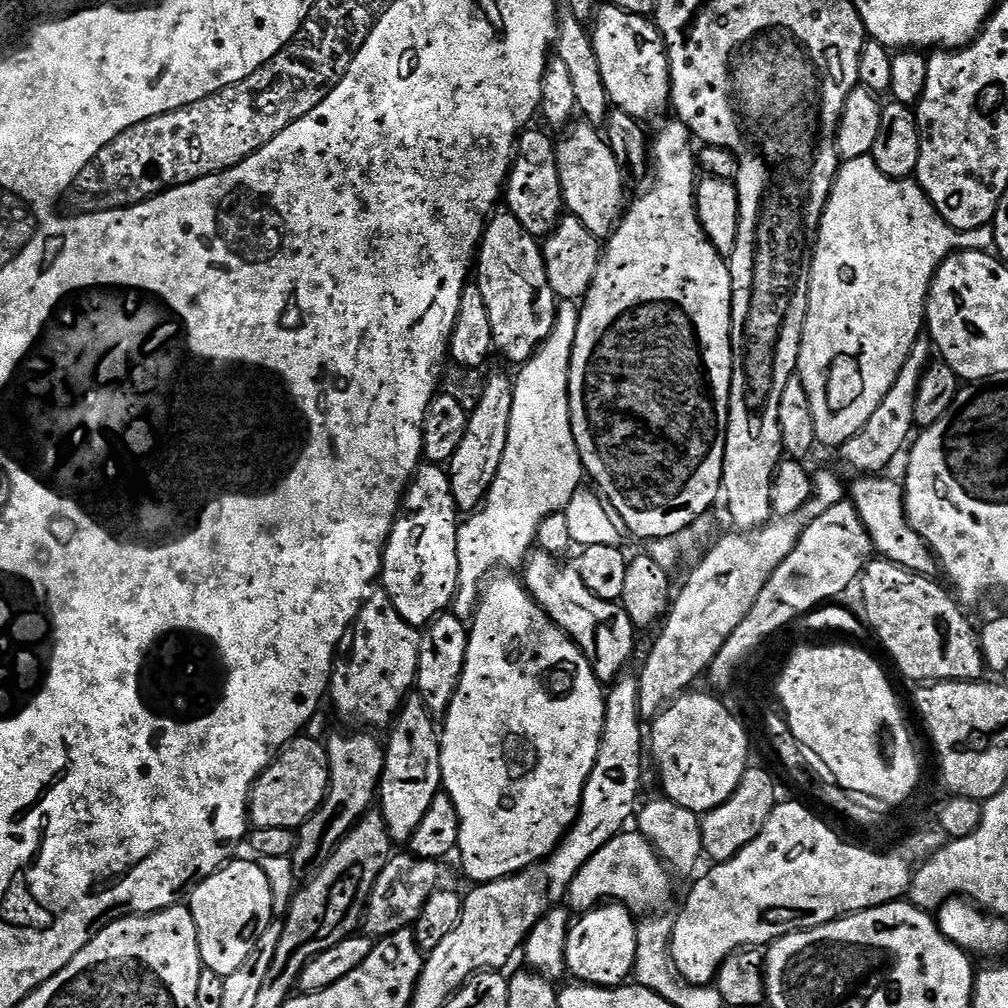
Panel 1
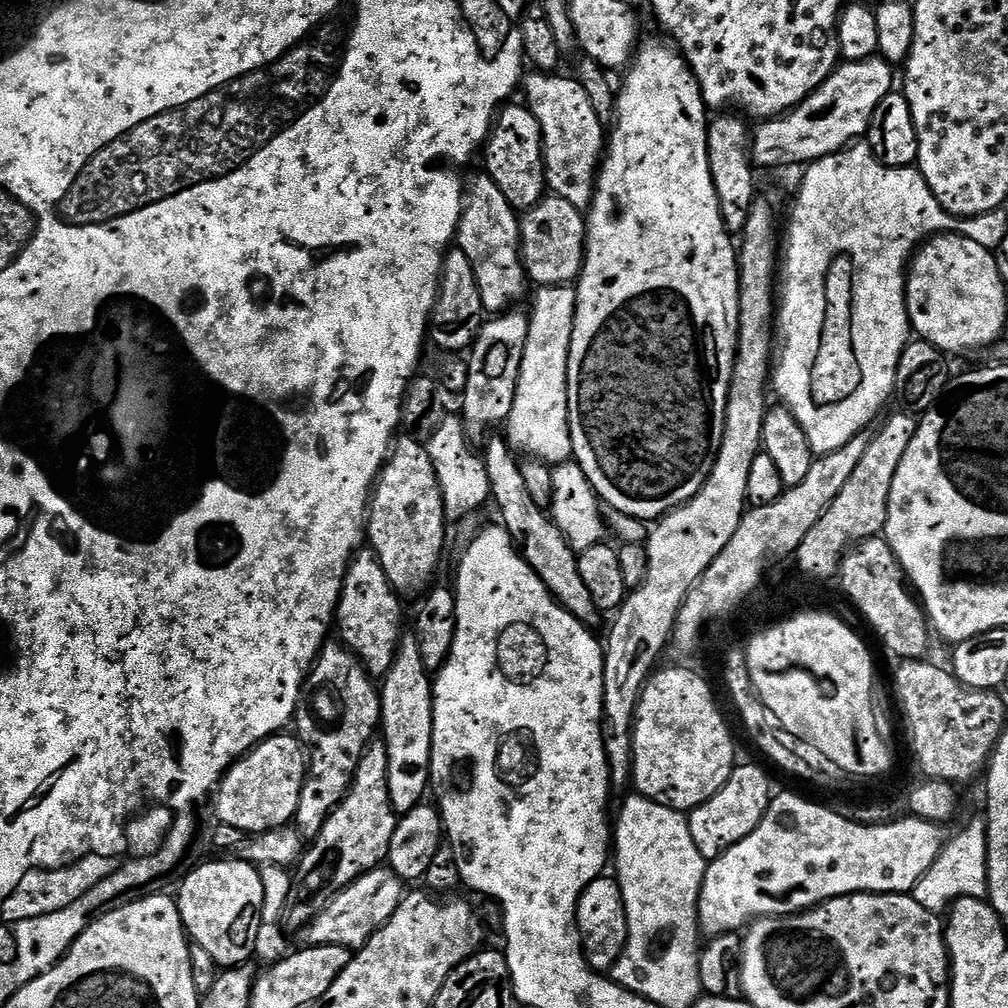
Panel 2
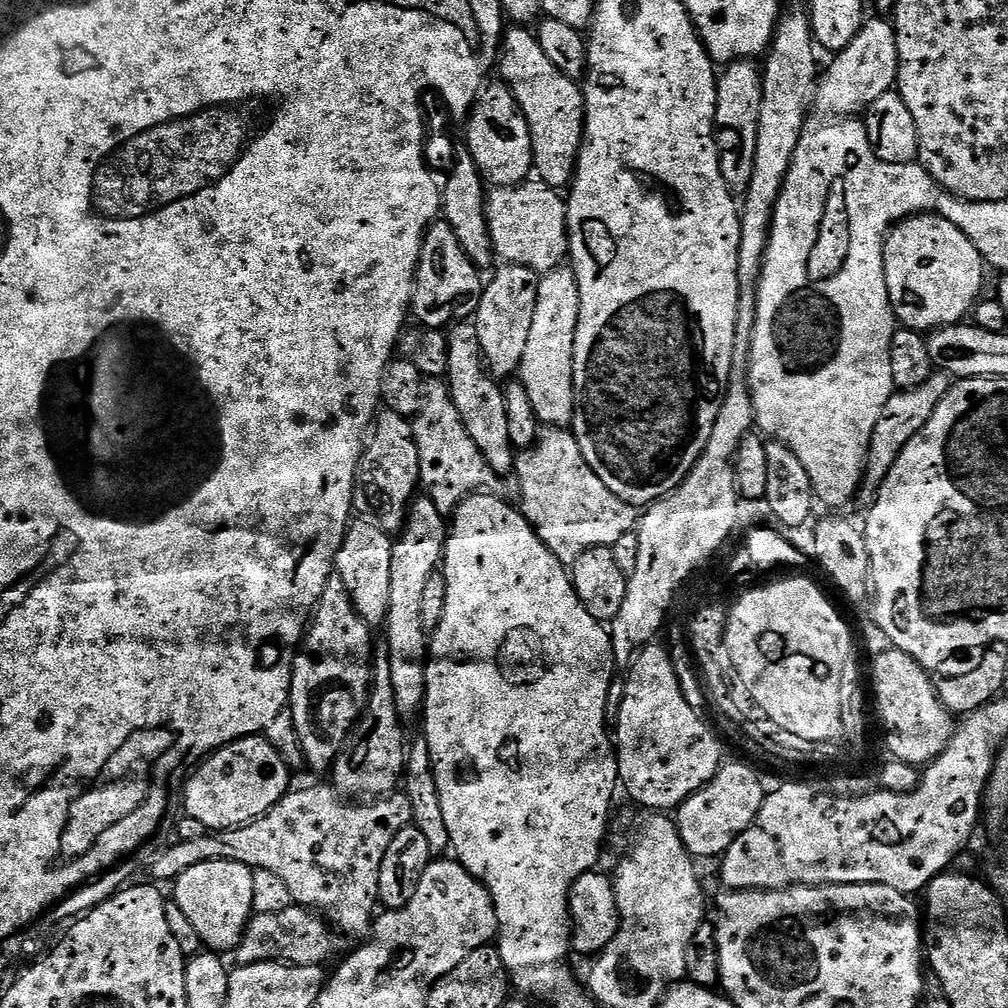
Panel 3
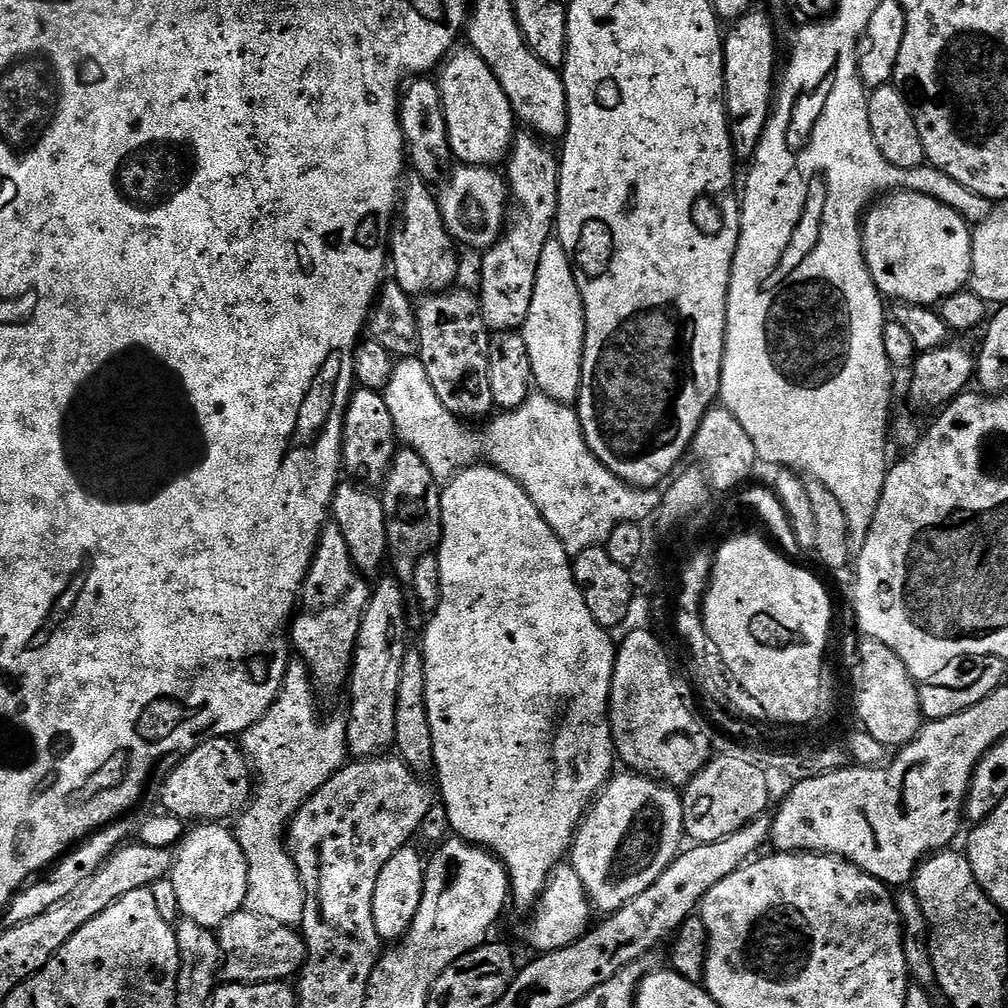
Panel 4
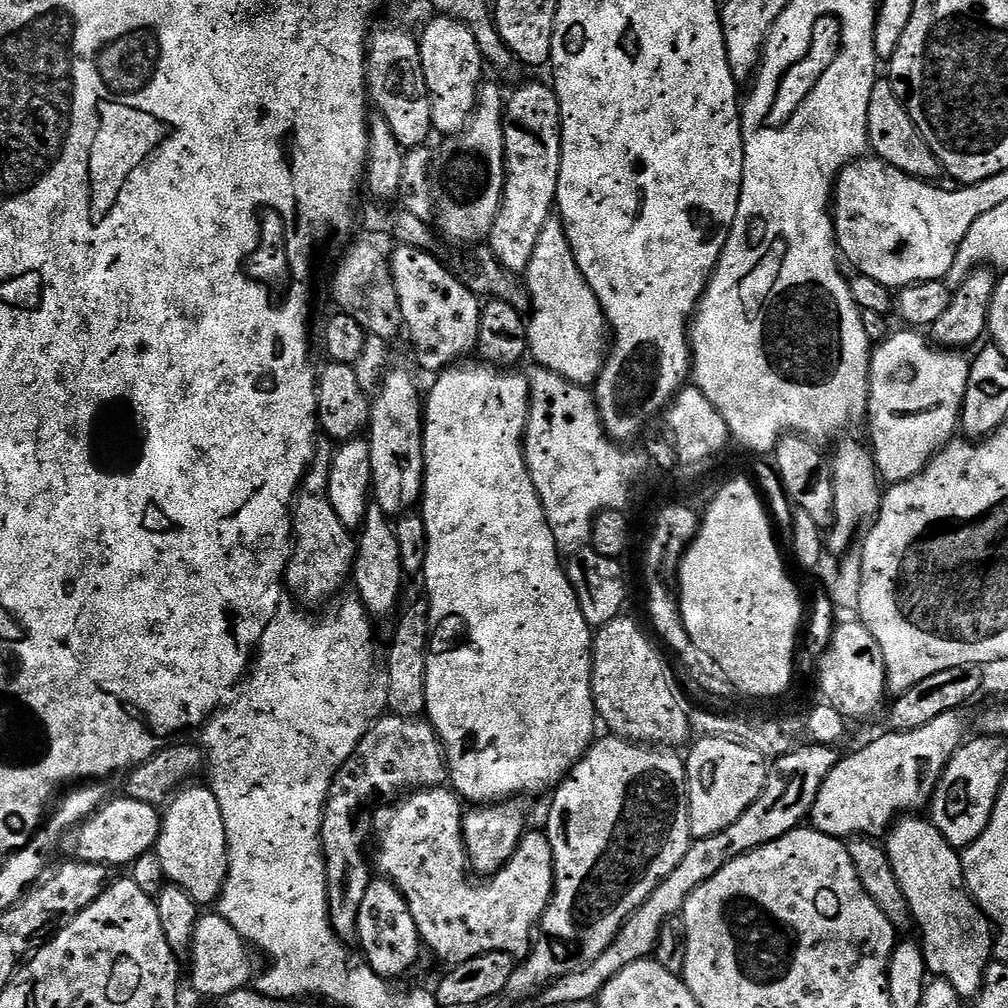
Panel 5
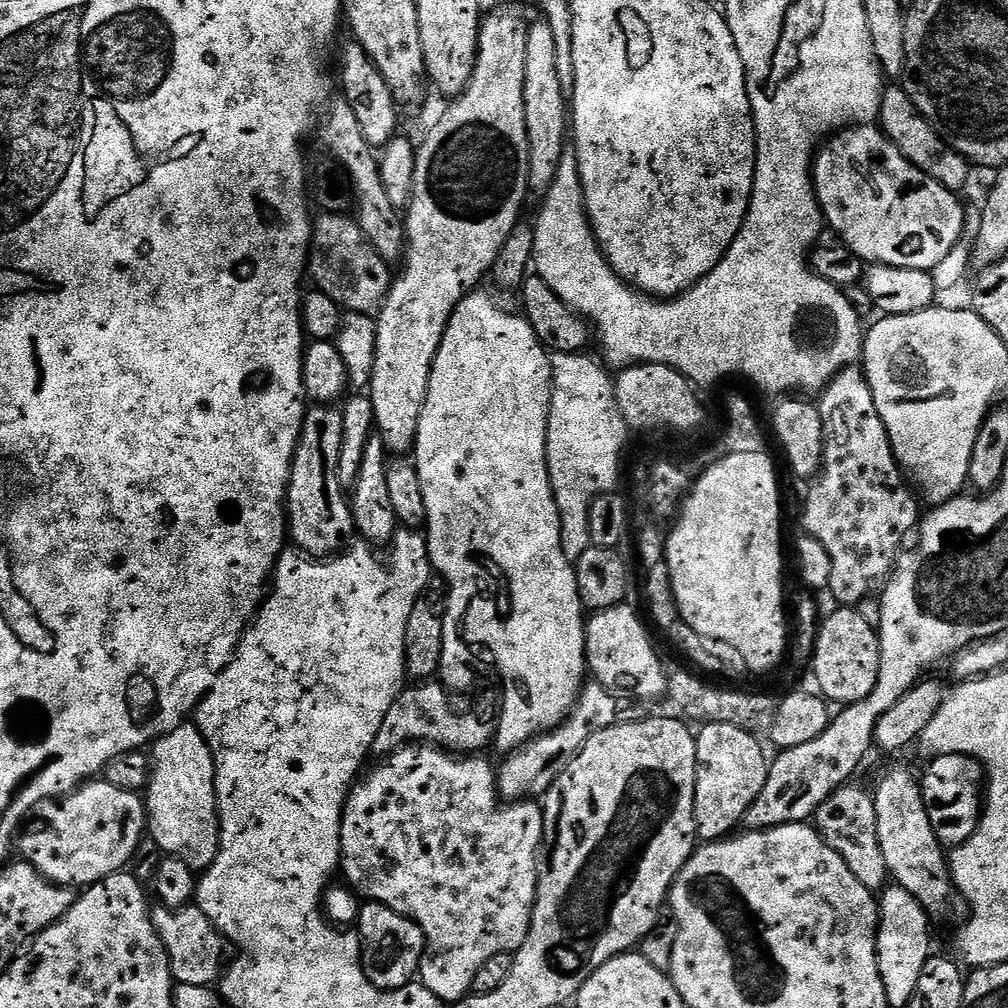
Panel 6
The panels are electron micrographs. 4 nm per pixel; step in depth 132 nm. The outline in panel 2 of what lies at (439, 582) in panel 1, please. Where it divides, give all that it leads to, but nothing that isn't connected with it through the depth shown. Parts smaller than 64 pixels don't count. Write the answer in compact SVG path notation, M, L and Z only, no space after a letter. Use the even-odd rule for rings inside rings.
M401 435L370 497L366 525L366 536L370 544L372 540L376 559L401 597L419 597L429 591L432 575L444 556L444 526L443 492L428 449L414 437Z

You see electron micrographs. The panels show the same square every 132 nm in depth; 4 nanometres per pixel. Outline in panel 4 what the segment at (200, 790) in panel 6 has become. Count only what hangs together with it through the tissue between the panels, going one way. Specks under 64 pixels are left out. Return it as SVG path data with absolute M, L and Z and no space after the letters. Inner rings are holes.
M200 822L196 828L187 833L180 841L174 852L170 879L174 884L175 893L178 896L180 915L185 920L198 922L198 926L206 926L213 930L219 928L234 913L245 907L248 899L248 867L246 866L246 854L242 854L242 846L237 842L233 829L220 822Z

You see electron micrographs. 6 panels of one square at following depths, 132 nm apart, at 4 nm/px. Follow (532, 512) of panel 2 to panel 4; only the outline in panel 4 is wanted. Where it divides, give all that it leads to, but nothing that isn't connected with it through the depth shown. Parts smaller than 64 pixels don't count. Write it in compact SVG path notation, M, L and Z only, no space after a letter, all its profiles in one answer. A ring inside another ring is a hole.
M456 291L437 292L419 301L416 308L420 331L418 357L425 364L427 377L446 410L459 418L487 417L494 408L488 361L490 330L482 318L479 295L475 291Z

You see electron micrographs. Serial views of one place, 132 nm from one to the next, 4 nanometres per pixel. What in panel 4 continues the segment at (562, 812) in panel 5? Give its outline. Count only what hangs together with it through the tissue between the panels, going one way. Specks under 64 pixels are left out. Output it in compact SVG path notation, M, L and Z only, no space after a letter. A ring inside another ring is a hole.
M624 770L621 773L621 776L620 773L613 775L612 779L605 784L604 791L596 797L592 807L588 809L588 815L581 820L579 828L576 829L576 838L573 840L570 849L572 869L578 874L578 878L582 878L582 886L588 891L588 900L592 904L593 909L597 913L604 912L600 914L617 912L623 904L630 902L634 898L638 898L638 894L642 894L642 890L654 886L654 882L666 871L670 866L670 862L680 855L682 845L686 840L684 834L684 801L681 793L673 785L665 784L651 776L641 776L631 770Z

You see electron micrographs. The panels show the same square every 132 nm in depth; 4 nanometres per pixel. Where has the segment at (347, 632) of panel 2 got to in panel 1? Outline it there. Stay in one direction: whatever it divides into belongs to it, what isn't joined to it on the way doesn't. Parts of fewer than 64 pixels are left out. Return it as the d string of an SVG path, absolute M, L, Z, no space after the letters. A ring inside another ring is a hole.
M382 590L373 591L350 629L352 649L348 657L344 661L341 659L332 669L330 700L332 696L337 714L349 720L352 726L364 730L387 729L403 708L404 701L409 699L416 683L420 638L421 633L409 626L398 610L394 610L394 602L390 602L388 595Z

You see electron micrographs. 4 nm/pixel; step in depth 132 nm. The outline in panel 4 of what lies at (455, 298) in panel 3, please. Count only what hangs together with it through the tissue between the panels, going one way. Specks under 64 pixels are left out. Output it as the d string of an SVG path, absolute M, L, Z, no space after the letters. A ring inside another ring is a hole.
M419 178L410 180L403 185L402 207L390 232L390 268L396 271L394 280L405 294L423 298L447 292L455 285L452 283L460 276L460 256L456 241L444 225L437 193Z

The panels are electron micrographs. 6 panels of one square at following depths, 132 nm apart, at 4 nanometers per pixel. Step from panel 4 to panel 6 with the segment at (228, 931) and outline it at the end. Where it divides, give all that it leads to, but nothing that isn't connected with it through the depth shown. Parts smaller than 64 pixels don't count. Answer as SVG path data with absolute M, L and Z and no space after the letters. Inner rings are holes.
M156 906L151 909L151 913L156 932L164 944L172 967L173 981L186 986L215 985L222 976L226 941L210 922L210 918L206 918L206 914L202 914L202 910L195 906L185 906L175 910Z

